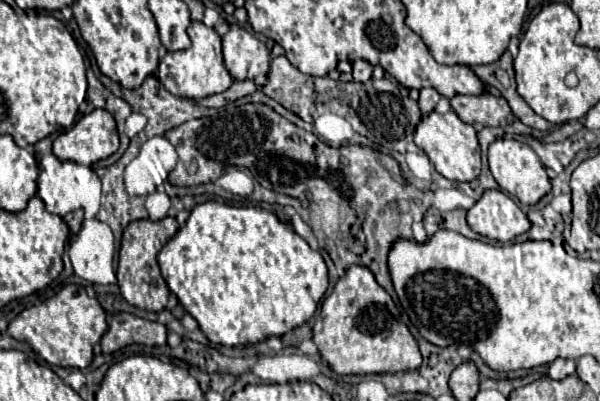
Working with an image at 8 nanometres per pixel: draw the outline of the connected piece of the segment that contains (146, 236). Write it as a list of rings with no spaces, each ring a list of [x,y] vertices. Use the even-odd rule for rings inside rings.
[[[166,217],[160,221],[150,221],[150,219],[130,221],[128,227],[124,229],[116,277],[118,277],[120,293],[130,305],[134,305],[138,309],[146,309],[146,311],[162,311],[166,307],[170,291],[164,285],[162,275],[158,273],[156,257],[158,257],[160,249],[164,247],[164,243],[170,237],[174,237],[176,231],[178,231],[178,223],[174,217]]]

